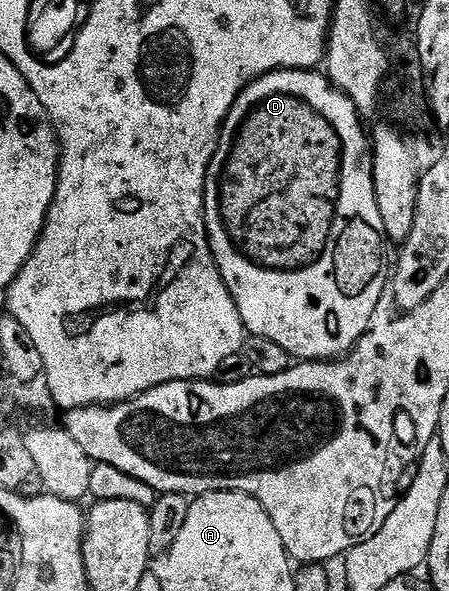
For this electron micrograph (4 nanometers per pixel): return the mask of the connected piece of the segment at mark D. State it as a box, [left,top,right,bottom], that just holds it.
[205,70,387,361]

